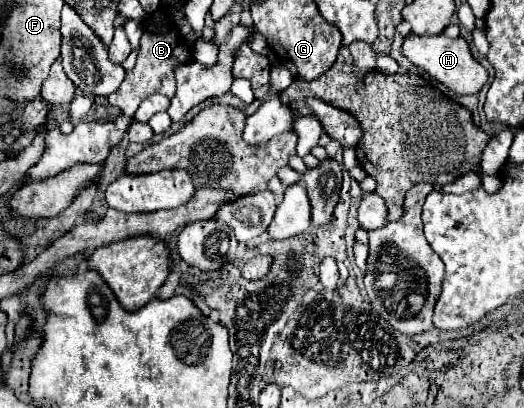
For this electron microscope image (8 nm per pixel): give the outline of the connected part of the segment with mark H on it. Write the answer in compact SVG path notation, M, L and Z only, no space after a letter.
M409 35L403 43L403 55L423 71L427 71L431 77L441 81L445 87L449 87L457 95L475 95L481 91L481 87L487 83L489 73L481 63L475 61L475 57L469 51L469 45L463 37L449 39L445 35L435 37L421 37L421 35Z

